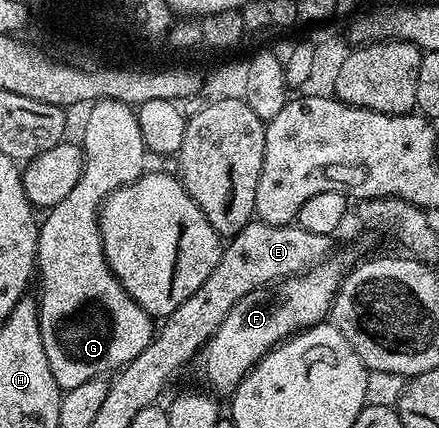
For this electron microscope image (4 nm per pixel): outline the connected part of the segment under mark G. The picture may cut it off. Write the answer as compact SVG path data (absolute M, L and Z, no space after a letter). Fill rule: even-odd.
M101 98L90 103L87 123L83 126L83 171L81 180L73 184L69 196L61 204L46 211L47 219L38 223L39 252L37 255L37 282L39 278L39 323L41 344L45 344L45 356L49 360L49 372L57 380L60 391L77 388L85 380L118 372L128 366L151 342L153 337L152 315L147 314L131 299L119 283L119 277L109 268L99 235L99 208L113 191L127 186L145 173L143 157L148 157L147 145L143 143L141 128L132 107L112 98Z

